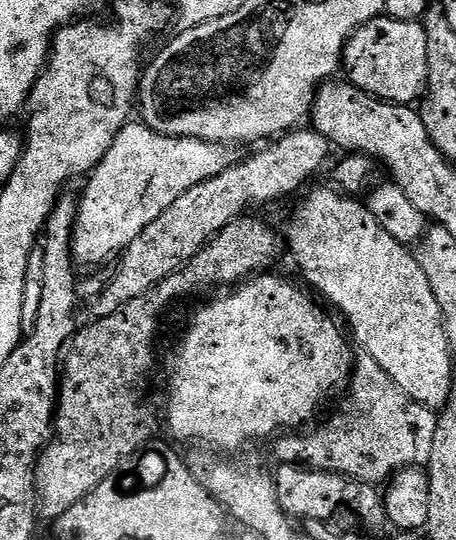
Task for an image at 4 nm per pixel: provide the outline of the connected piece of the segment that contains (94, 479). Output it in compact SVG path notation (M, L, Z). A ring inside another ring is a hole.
M246 213L239 216L235 221L231 221L231 225L227 225L227 229L223 229L213 240L207 244L195 257L191 257L191 261L187 261L187 265L183 265L175 273L171 273L171 277L167 277L159 285L155 285L143 297L135 297L135 301L131 301L127 305L123 305L123 309L119 309L115 313L111 313L102 319L94 318L93 323L89 323L85 328L78 330L74 334L71 342L68 344L67 350L63 355L63 370L59 375L59 394L57 397L57 409L53 421L53 430L55 438L50 442L49 446L41 452L38 461L37 469L33 472L33 479L37 483L37 498L39 500L39 511L42 516L45 515L49 521L56 520L57 516L67 513L67 509L71 509L71 505L75 505L79 501L83 501L83 497L87 497L87 493L91 493L98 487L104 478L107 478L113 470L125 459L136 455L150 440L154 438L157 423L159 427L159 419L153 416L153 411L149 407L144 407L141 404L141 386L145 383L145 374L153 367L153 338L157 335L157 318L168 309L172 303L177 303L180 299L189 299L192 295L201 295L204 291L213 291L216 287L225 287L221 289L229 289L234 285L240 285L247 279L252 279L254 275L269 273L274 270L273 267L281 259L281 254L284 256L287 251L287 243L283 238L280 230L276 231L269 223L264 223L261 219L256 219L256 214Z

